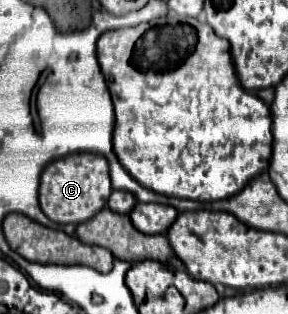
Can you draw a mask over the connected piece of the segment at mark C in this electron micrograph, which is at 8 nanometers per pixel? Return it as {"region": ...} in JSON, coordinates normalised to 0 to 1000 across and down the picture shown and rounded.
{"region":[[[264,487],[160,525],[139,564],[139,659],[194,710],[292,710],[354,672],[389,615],[382,532],[368,500]]]}

